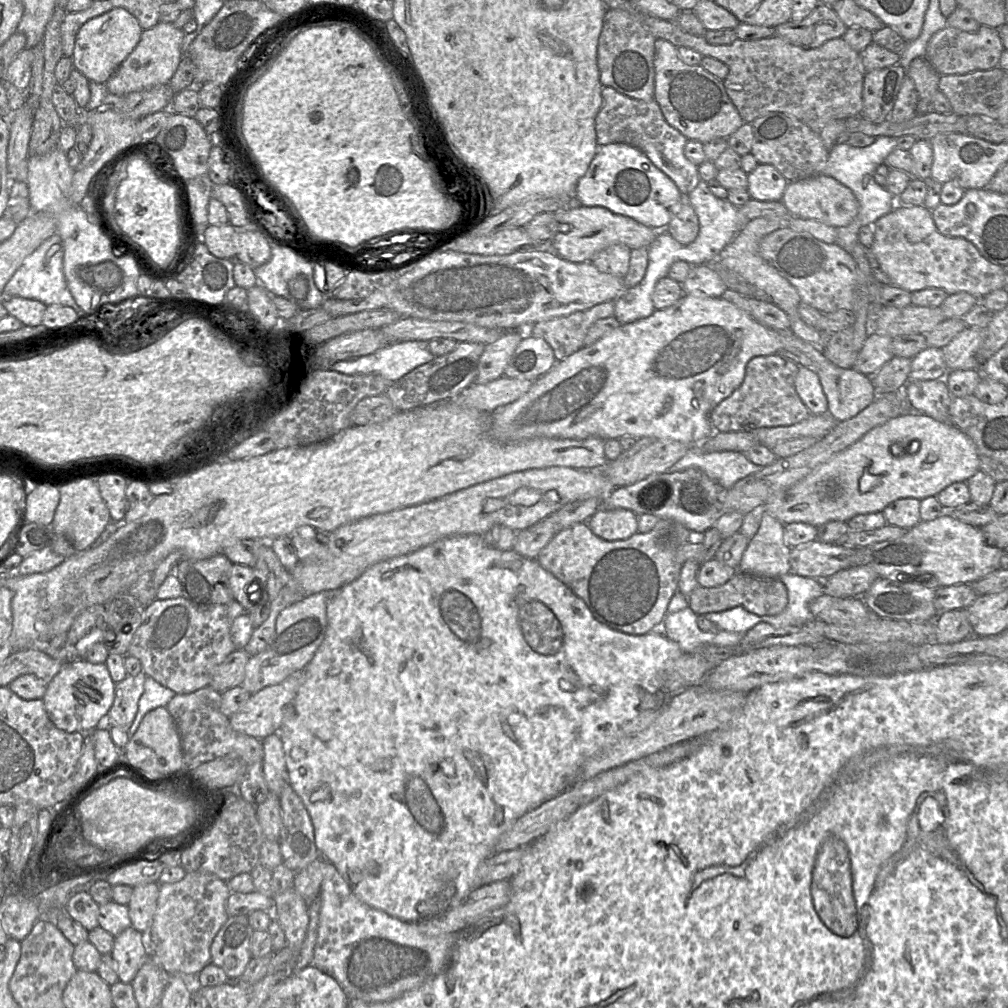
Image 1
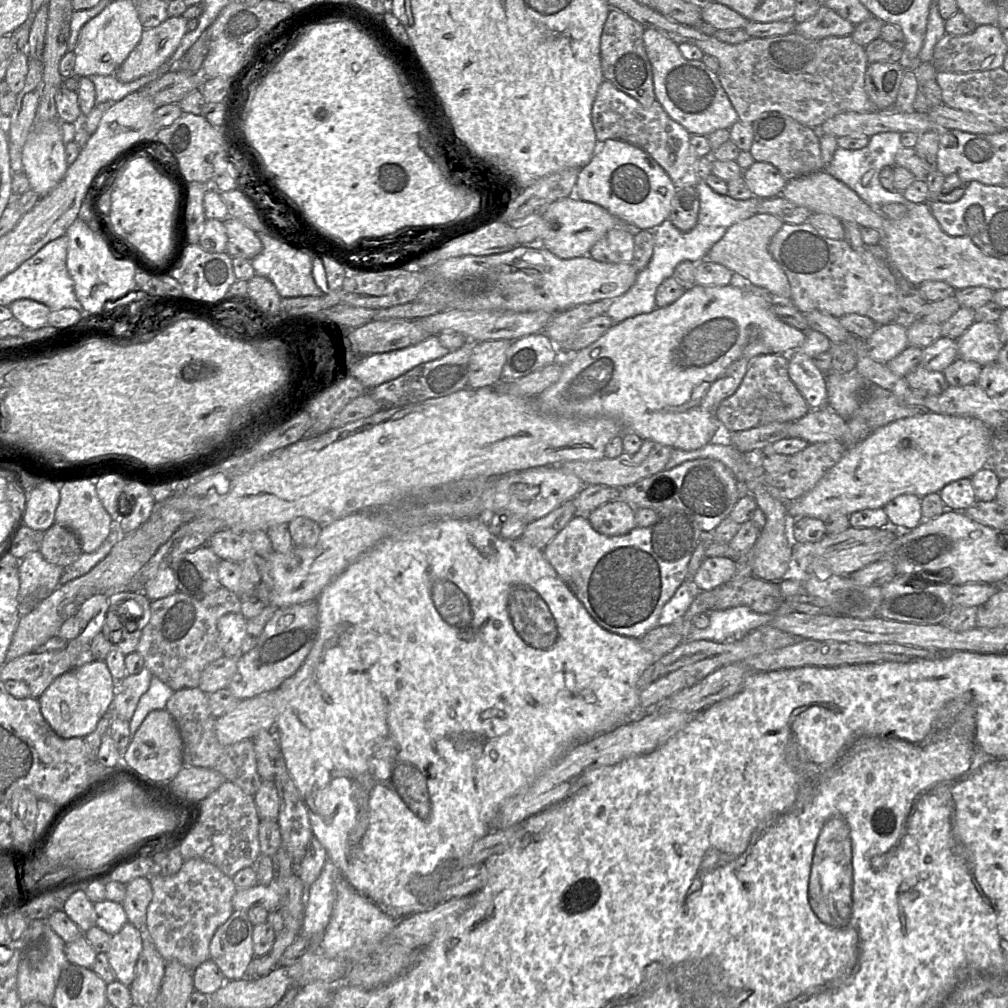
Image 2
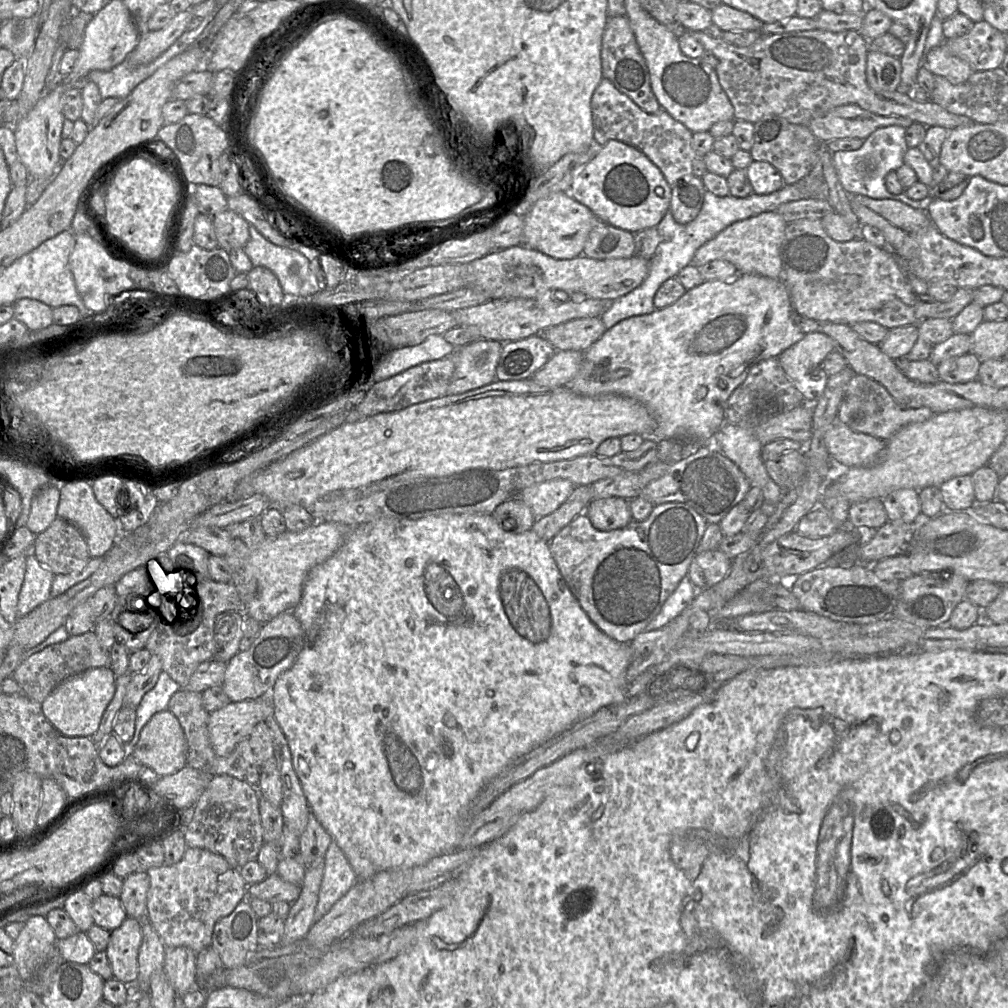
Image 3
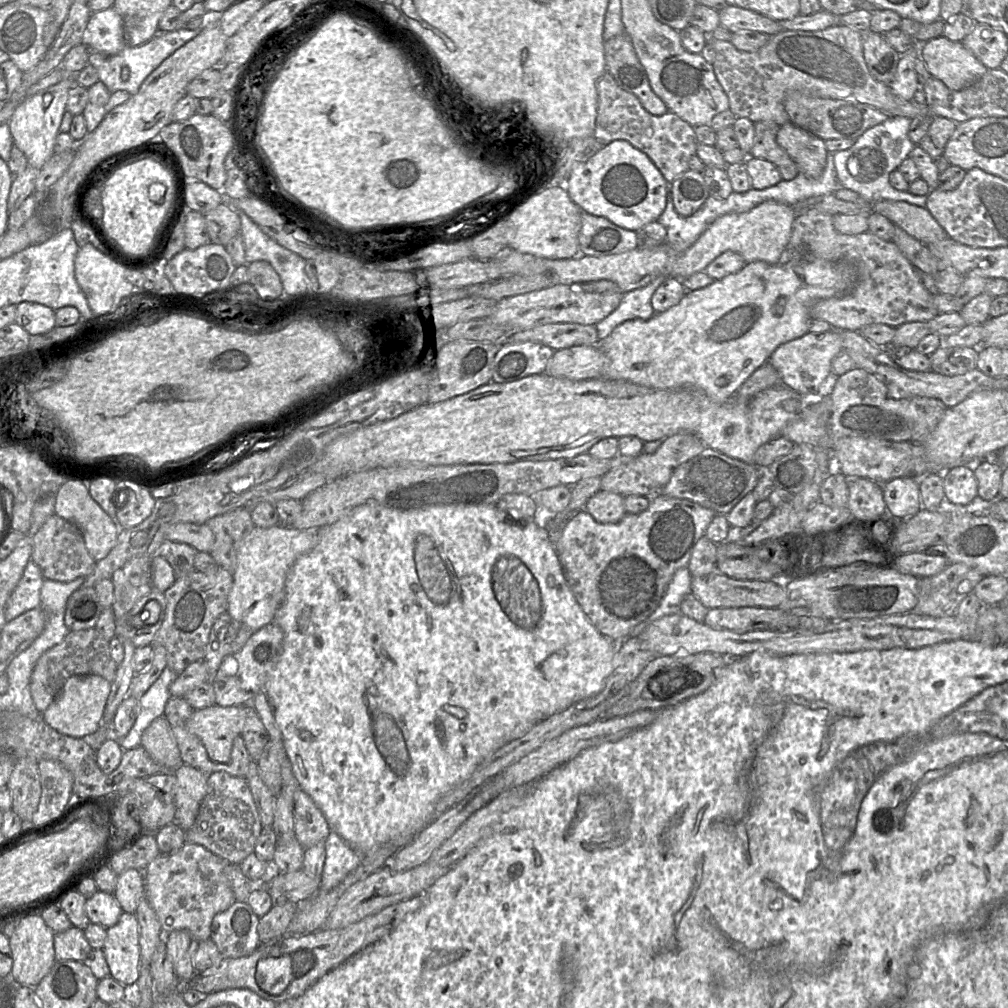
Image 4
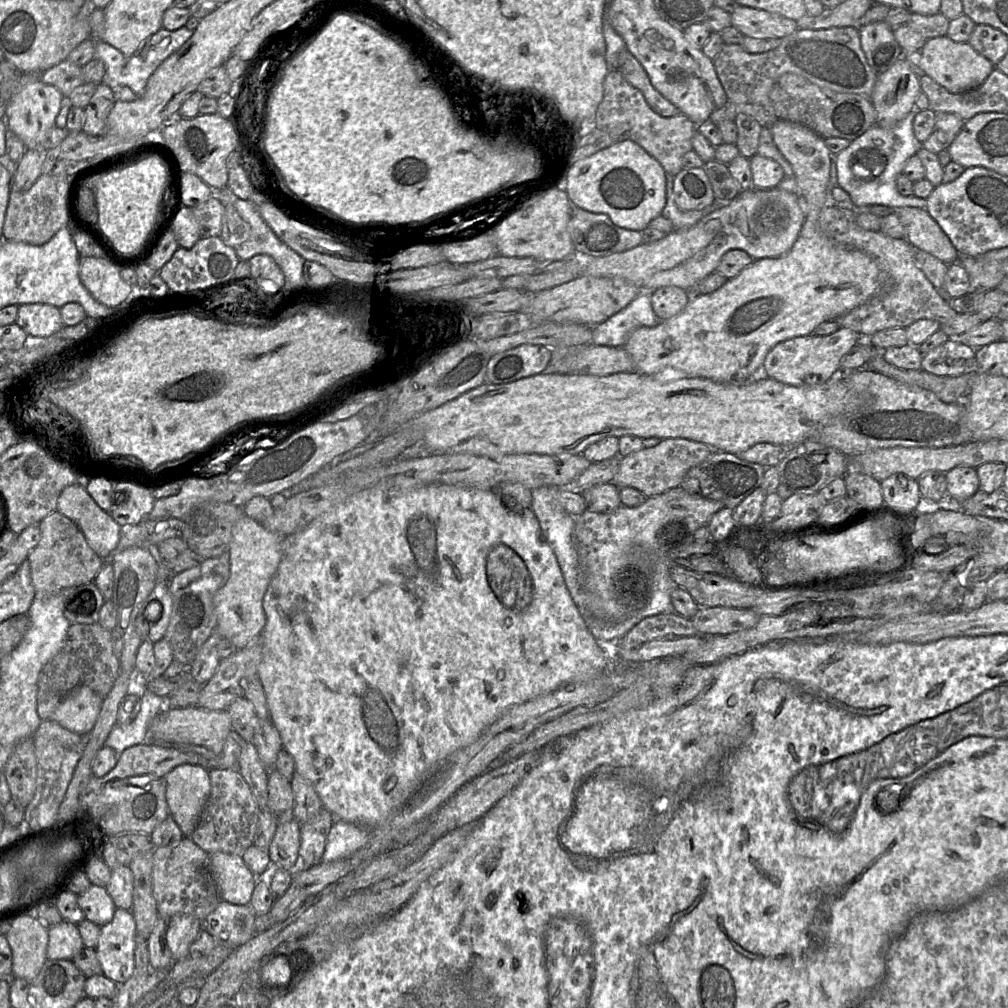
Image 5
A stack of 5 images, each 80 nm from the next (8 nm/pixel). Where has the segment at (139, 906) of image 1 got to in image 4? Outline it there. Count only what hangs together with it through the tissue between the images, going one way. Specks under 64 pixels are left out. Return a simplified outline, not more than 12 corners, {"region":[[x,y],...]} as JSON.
{"region":[[144,872],[118,875],[113,895],[123,911],[135,914],[145,896]]}

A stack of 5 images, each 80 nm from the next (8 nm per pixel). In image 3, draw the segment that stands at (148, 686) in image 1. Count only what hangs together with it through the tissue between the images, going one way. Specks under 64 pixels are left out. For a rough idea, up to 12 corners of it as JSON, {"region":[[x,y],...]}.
{"region":[[162,671],[136,708],[135,731],[124,746],[137,744],[151,717],[167,710],[180,686]]}

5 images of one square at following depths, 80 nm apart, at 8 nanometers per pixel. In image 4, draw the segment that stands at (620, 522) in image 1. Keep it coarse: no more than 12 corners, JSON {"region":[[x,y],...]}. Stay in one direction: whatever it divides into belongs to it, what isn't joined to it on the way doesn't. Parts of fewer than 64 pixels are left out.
{"region":[[599,490],[584,510],[599,523],[626,515],[620,494]]}

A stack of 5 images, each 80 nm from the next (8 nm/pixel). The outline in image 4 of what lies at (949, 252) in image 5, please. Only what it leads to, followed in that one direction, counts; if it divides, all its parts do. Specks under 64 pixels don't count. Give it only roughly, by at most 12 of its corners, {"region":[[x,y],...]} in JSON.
{"region":[[881,200],[872,210],[925,245],[949,237],[926,208]]}

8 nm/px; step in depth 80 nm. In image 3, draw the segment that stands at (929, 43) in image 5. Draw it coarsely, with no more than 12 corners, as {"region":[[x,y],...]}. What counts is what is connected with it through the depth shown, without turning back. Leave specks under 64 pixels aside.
{"region":[[942,44],[924,53],[923,66],[954,85],[974,73]]}

